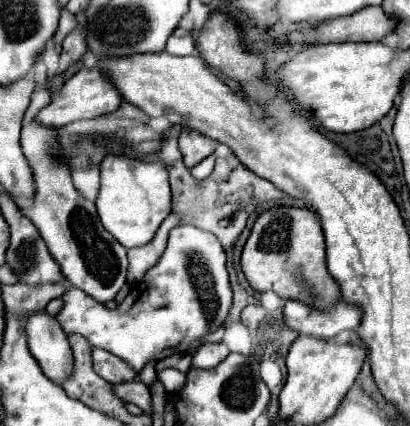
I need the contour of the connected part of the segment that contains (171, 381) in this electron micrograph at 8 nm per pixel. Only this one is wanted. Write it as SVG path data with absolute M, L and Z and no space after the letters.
M167 368L167 370L159 372L157 378L161 380L161 384L163 384L163 388L165 388L167 394L175 394L175 392L179 392L179 390L183 388L185 380L187 380L187 376L185 376L183 372L173 370L173 368Z

